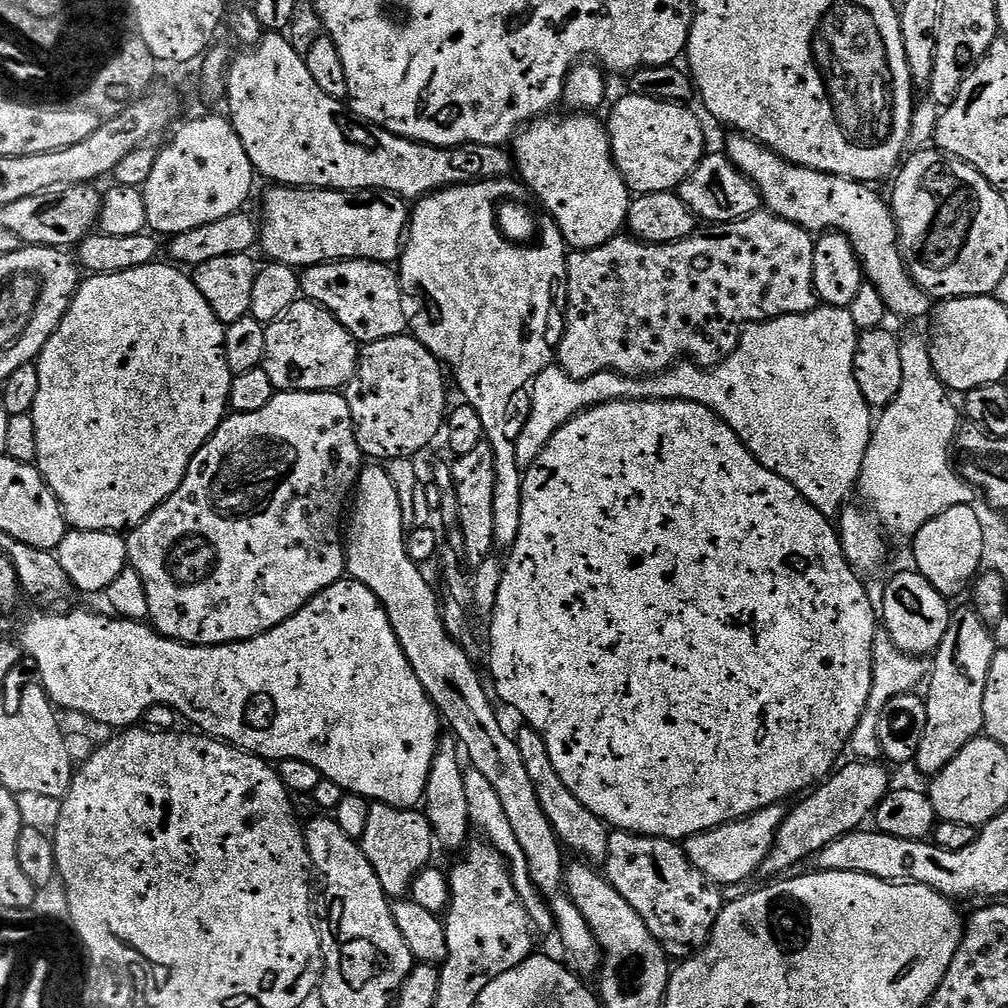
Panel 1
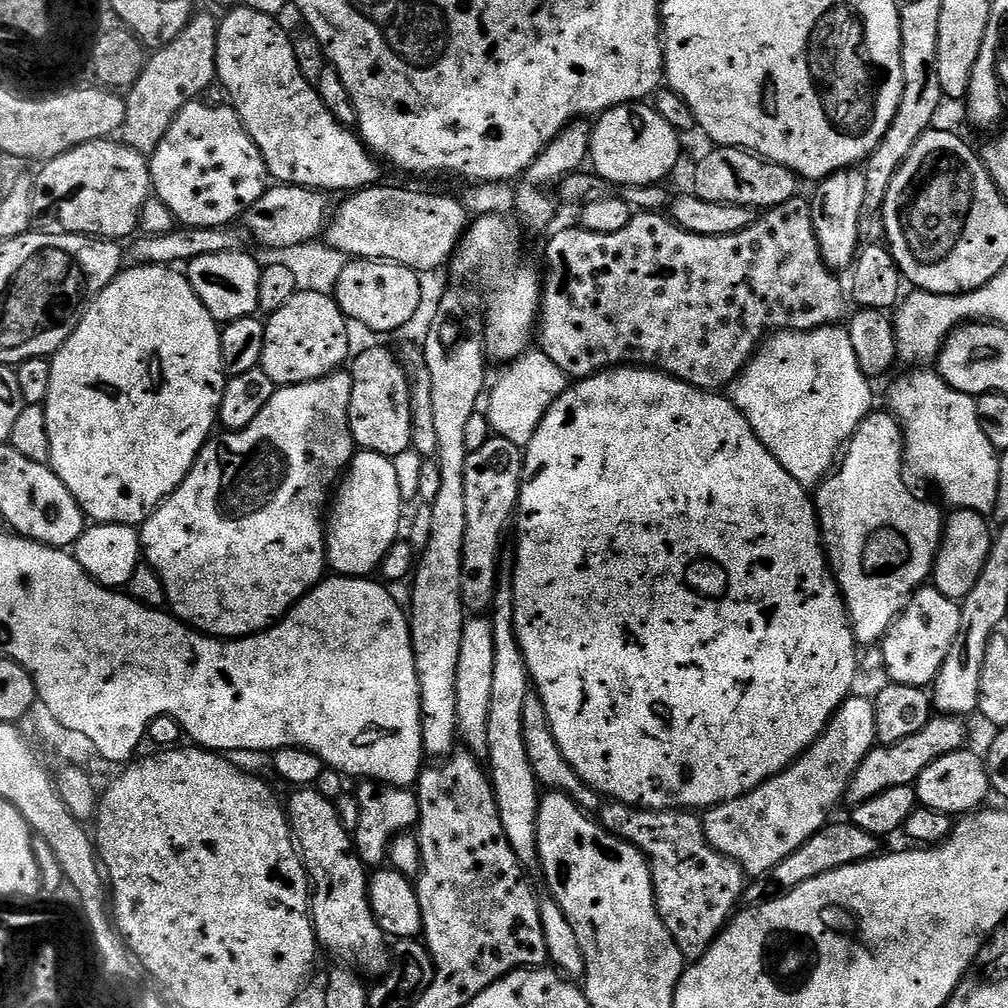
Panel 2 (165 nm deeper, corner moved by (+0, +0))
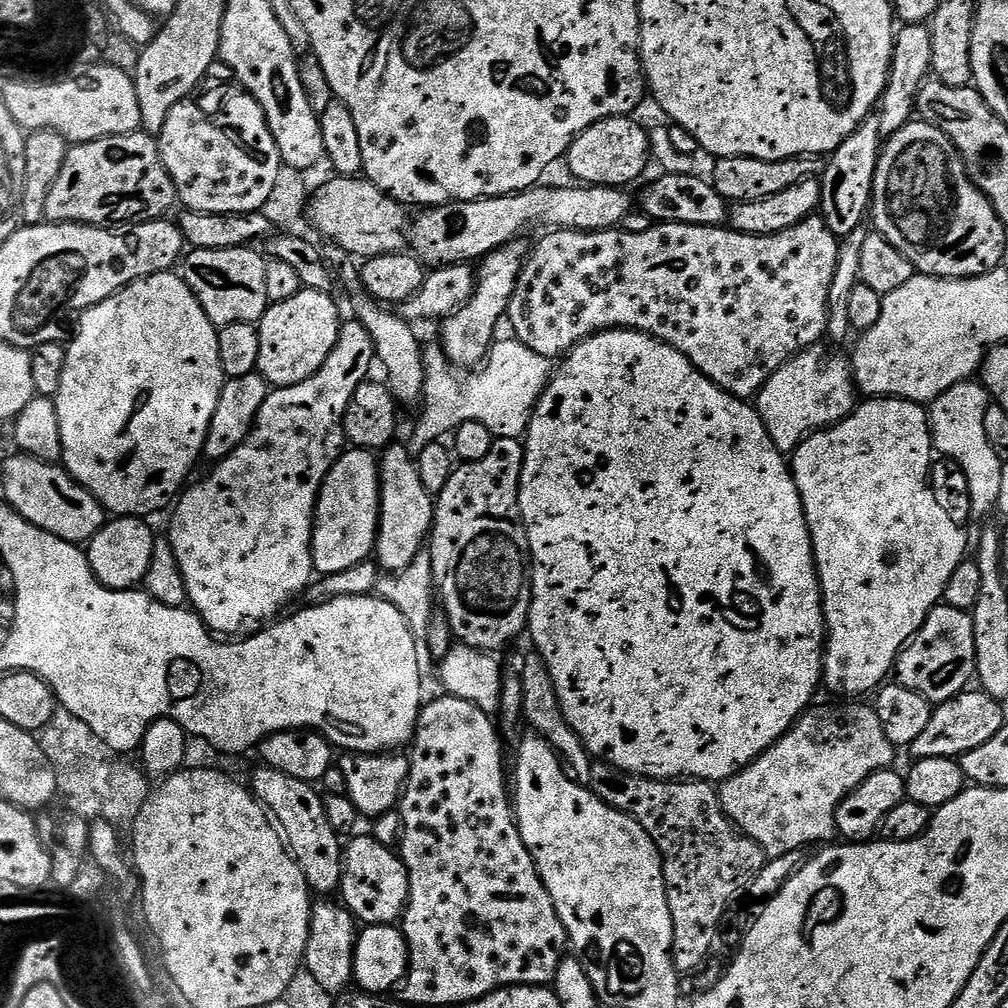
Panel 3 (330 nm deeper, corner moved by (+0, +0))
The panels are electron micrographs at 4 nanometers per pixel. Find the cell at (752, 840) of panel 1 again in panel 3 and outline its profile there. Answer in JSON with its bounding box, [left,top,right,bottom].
[718,702,898,858]

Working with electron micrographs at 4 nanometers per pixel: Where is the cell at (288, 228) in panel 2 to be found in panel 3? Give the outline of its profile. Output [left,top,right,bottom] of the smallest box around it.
[306,175,410,258]

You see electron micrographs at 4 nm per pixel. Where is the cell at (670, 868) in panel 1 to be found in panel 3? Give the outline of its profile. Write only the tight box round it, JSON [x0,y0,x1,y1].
[587,763,766,973]

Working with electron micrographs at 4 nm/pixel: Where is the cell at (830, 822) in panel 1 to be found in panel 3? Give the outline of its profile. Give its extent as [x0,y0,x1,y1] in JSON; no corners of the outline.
[910,690,1006,760]

